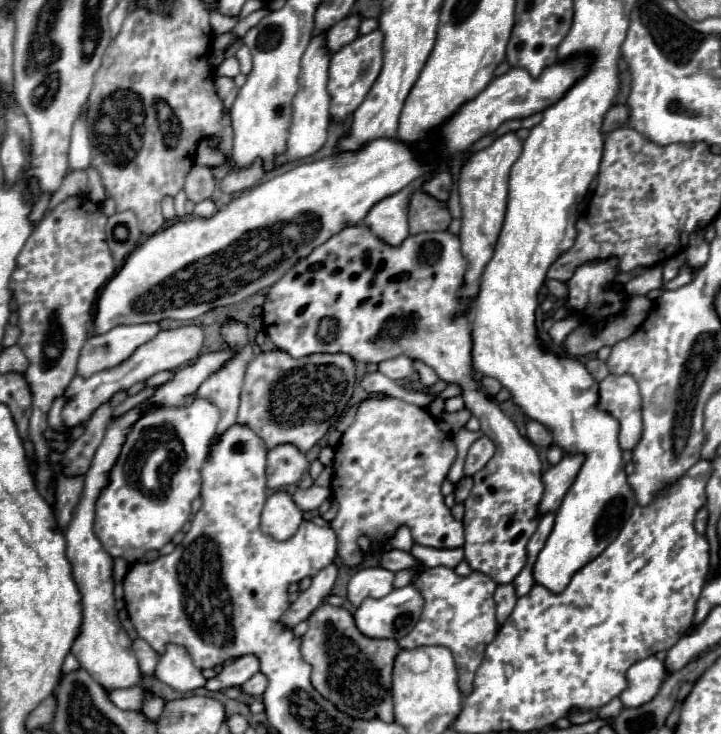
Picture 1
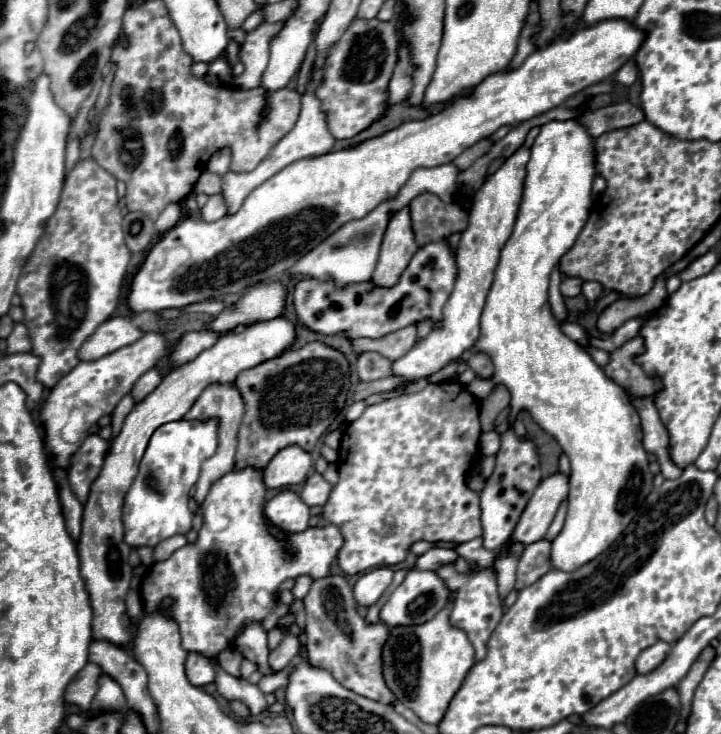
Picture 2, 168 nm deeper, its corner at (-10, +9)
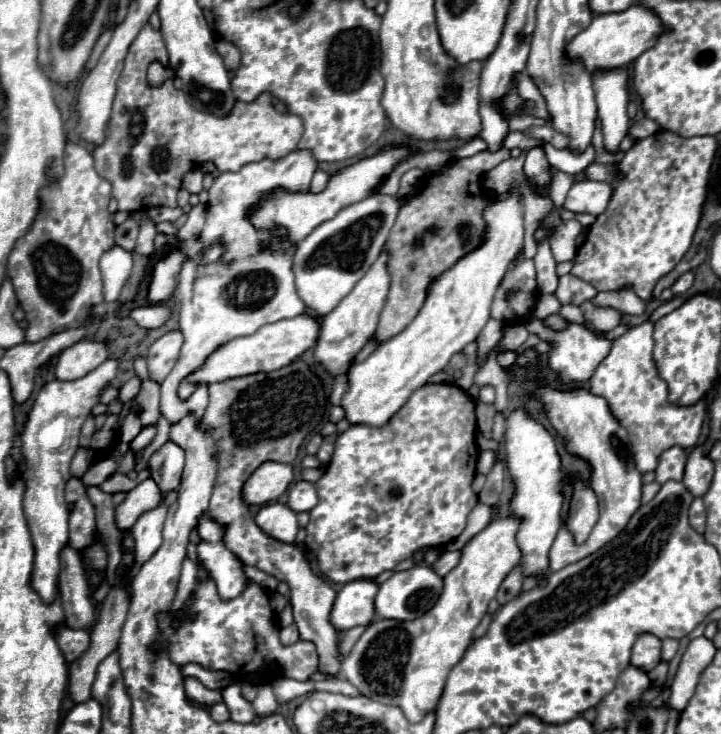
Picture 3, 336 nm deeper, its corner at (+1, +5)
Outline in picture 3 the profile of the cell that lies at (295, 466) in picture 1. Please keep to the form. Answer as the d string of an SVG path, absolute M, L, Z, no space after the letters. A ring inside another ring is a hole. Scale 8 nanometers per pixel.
M265 462L261 464L243 486L243 502L245 504L267 504L277 500L291 484L293 468L281 462Z

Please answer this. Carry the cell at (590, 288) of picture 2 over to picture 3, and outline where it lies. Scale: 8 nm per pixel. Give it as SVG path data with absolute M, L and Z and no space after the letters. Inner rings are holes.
M625 290L625 292L599 292L593 302L597 306L611 306L617 308L625 314L635 314L641 316L647 310L647 302L643 302L633 290Z

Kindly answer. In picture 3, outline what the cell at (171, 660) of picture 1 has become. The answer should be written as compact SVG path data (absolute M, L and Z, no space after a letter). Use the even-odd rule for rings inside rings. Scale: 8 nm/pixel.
M185 678L185 694L189 696L189 700L193 700L197 704L213 706L217 702L223 702L221 690L209 690L197 678Z

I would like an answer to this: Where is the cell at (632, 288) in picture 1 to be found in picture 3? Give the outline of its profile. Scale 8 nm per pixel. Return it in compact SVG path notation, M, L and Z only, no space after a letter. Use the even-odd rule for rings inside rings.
M687 272L671 286L671 290L673 290L673 294L683 294L691 288L691 284L693 284L693 272Z

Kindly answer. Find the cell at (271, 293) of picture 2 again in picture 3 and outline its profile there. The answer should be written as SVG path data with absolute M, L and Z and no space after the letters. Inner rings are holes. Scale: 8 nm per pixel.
M295 150L289 156L285 156L285 160L261 160L261 164L247 164L239 172L223 172L219 178L215 178L213 186L209 188L209 206L207 206L205 228L203 228L203 232L199 234L197 240L187 240L187 242L181 244L187 260L183 262L181 272L179 272L177 296L179 296L179 304L181 304L179 324L181 324L181 334L183 334L185 342L181 346L181 354L179 354L177 364L173 366L169 376L161 382L161 404L159 404L159 410L167 418L169 424L177 424L181 418L185 418L189 414L195 416L197 424L203 418L207 402L209 402L207 384L199 382L197 390L187 398L179 398L177 390L179 390L179 384L189 374L197 372L203 366L203 362L219 346L223 346L225 342L229 342L233 338L249 336L263 324L277 322L277 320L283 320L283 318L295 318L295 316L305 312L305 304L297 296L297 290L295 290L295 284L293 284L293 278L295 278L295 274L293 274L293 254L297 250L297 244L287 238L287 230L283 226L255 228L249 220L249 210L253 206L257 206L261 202L261 198L265 194L273 192L273 190L307 192L315 170L317 170L317 162L313 160L311 152ZM213 244L219 244L223 248L223 256L217 262L203 266L201 264L203 250L213 246Z

